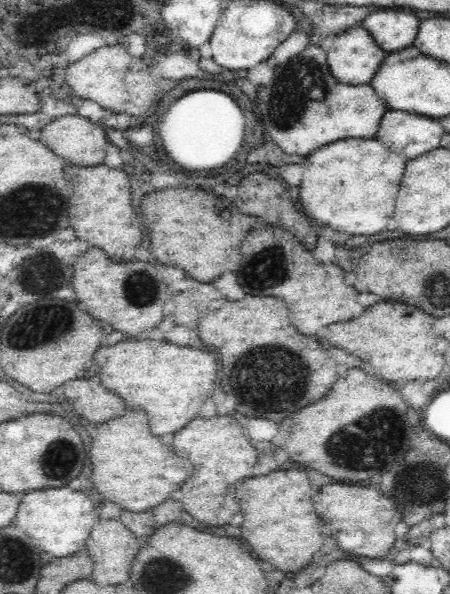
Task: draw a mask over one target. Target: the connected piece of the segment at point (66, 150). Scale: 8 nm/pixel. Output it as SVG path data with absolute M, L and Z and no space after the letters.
M66 114L53 119L41 130L41 142L69 164L97 166L106 157L105 128L91 124L81 115Z

